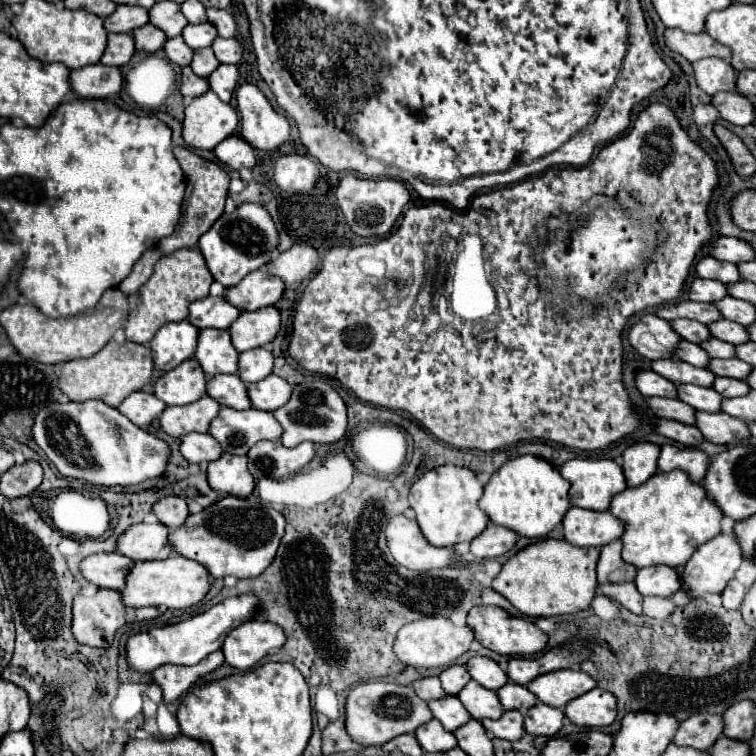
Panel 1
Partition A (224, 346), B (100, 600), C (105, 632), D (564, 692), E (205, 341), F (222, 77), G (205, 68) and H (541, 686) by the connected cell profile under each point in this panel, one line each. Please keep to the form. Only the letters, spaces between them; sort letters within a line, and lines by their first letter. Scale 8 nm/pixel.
A E
B C
D H
F
G

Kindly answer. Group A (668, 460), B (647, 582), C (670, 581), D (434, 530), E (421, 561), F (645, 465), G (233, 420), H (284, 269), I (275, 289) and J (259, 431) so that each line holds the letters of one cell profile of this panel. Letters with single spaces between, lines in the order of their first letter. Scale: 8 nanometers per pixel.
A
B C
D
E
F
G J
H
I

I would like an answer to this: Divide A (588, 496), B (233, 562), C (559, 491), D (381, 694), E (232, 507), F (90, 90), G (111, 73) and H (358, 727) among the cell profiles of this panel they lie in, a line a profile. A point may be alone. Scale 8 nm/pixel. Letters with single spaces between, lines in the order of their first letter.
A
B E
C
D H
F G

